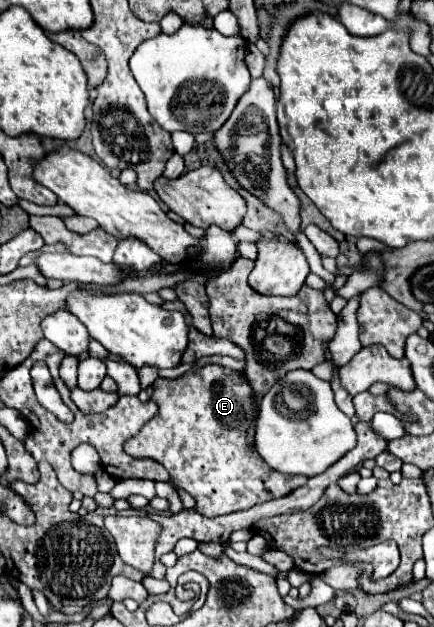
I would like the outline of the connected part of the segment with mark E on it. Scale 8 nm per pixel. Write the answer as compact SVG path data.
M204 365L184 373L178 379L156 379L152 401L158 405L156 417L152 417L152 421L148 421L140 433L136 433L136 437L130 437L124 443L124 451L128 455L130 451L144 451L148 459L164 465L172 481L198 501L198 509L204 513L204 517L218 517L250 509L252 505L284 497L308 481L304 475L286 475L274 471L264 459L258 457L256 447L248 443L248 425L256 421L256 399L248 379L240 371L220 365Z

